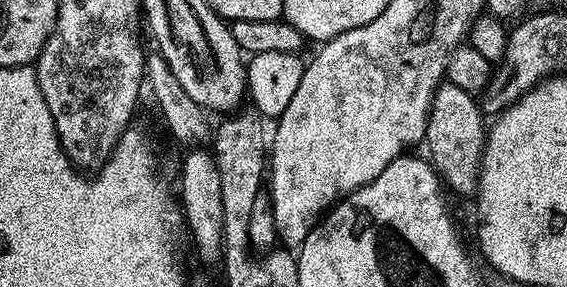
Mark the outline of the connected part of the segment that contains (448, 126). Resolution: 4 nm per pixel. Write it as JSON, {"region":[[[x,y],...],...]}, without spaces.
{"region":[[[442,82],[435,90],[429,107],[423,144],[424,147],[429,147],[428,159],[448,191],[450,188],[461,196],[469,197],[476,193],[477,177],[481,175],[481,152],[485,148],[486,135],[487,120],[474,93]]]}

